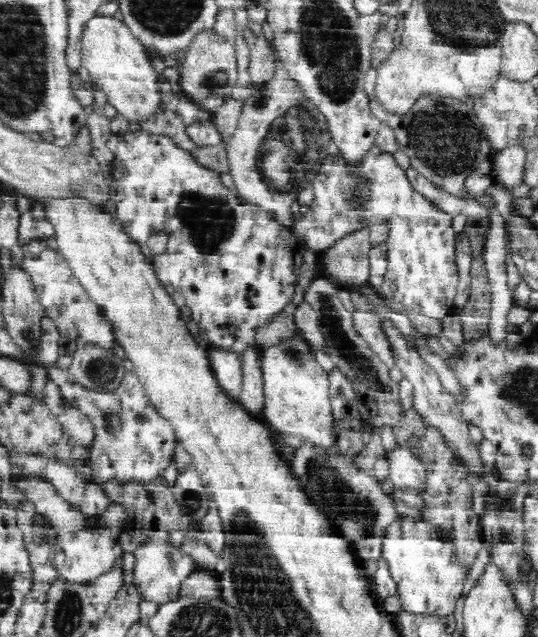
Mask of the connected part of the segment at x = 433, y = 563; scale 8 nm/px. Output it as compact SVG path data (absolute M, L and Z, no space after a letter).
M401 518L390 526L383 538L383 552L397 583L401 610L436 617L453 614L463 594L464 571L455 558L455 548L447 540L413 538L411 518Z

